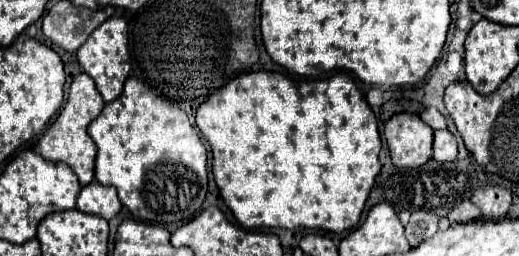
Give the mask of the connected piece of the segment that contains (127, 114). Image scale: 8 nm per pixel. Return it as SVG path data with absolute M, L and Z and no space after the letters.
M128 78L124 92L108 102L88 126L98 146L96 180L114 186L120 202L140 220L182 222L194 216L208 190L206 146L177 102L156 96L144 82Z

